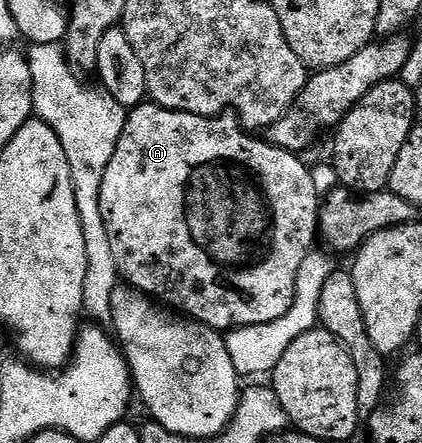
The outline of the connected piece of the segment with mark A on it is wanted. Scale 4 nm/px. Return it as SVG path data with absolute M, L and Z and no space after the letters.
M145 103L129 112L126 127L122 127L122 139L118 139L118 147L114 147L114 156L110 158L110 167L106 167L106 175L102 175L102 223L106 223L106 235L110 235L110 248L121 278L148 297L163 303L169 310L219 331L231 331L282 319L282 315L290 311L294 301L298 271L302 271L302 259L313 252L312 243L316 243L318 239L322 197L316 188L314 173L300 162L301 158L297 154L279 149L266 139L260 138L259 141L256 137L259 136L245 131L232 115L203 117L163 109L155 103Z

